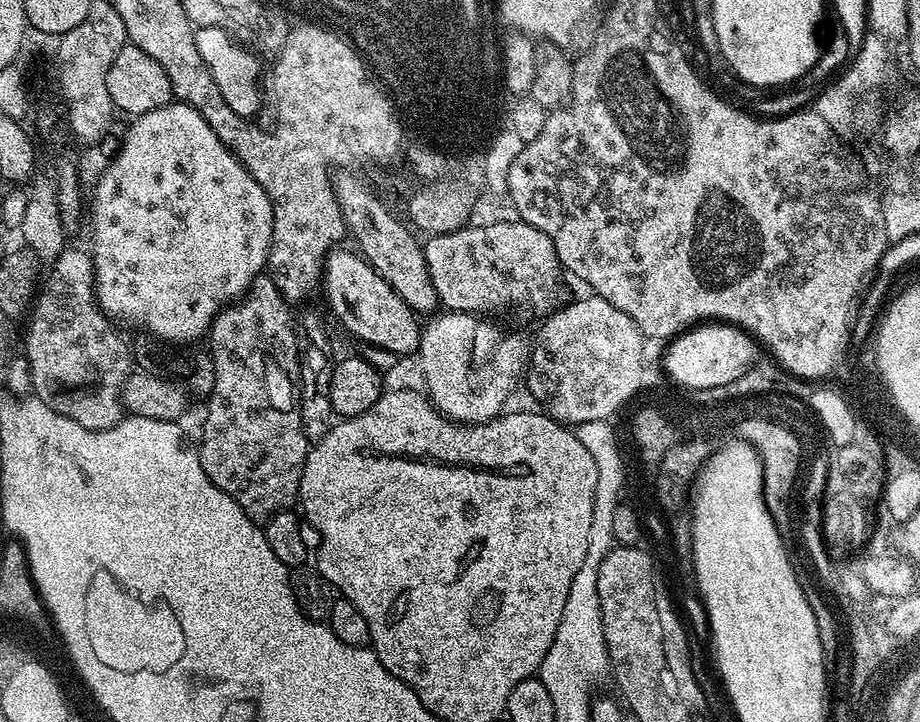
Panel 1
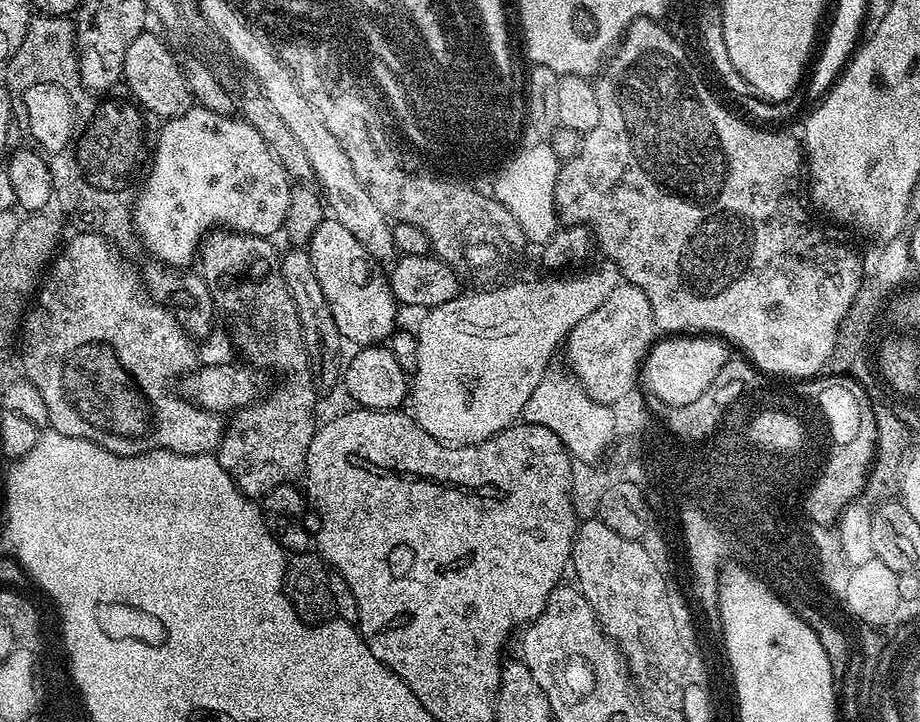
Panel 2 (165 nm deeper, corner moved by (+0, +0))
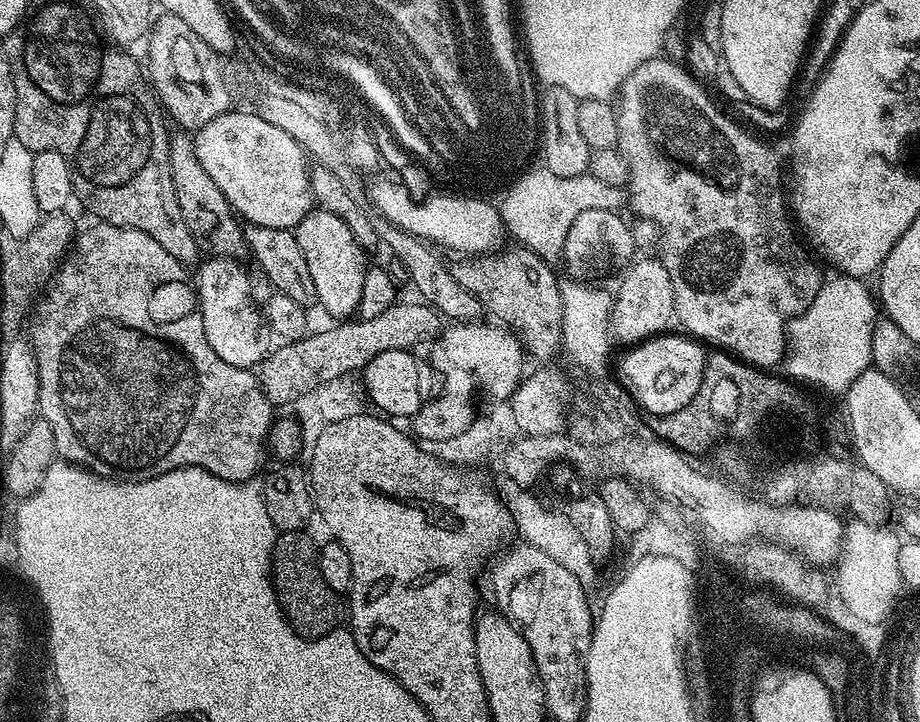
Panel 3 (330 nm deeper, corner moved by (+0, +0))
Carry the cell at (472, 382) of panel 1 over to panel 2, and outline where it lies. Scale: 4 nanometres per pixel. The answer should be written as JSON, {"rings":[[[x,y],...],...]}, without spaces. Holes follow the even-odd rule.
{"rings":[[[605,264],[606,266],[588,272],[580,272],[578,274],[570,274],[568,276],[560,276],[564,274],[554,274],[552,278],[542,278],[540,280],[532,280],[530,282],[516,282],[508,286],[494,288],[492,290],[484,290],[476,294],[461,294],[450,302],[439,304],[438,307],[429,309],[426,318],[419,324],[415,333],[416,339],[416,363],[414,369],[418,371],[418,382],[416,382],[416,408],[411,412],[420,426],[428,434],[441,443],[451,443],[459,446],[462,444],[478,445],[482,441],[488,440],[495,433],[508,428],[509,425],[515,423],[517,418],[523,413],[526,402],[529,401],[530,395],[538,386],[538,382],[549,371],[549,362],[557,350],[558,346],[563,345],[567,336],[574,326],[586,318],[586,315],[593,313],[613,293],[618,284],[621,283],[622,277],[615,265]]]}

